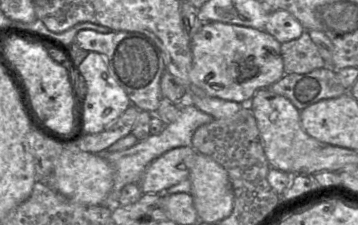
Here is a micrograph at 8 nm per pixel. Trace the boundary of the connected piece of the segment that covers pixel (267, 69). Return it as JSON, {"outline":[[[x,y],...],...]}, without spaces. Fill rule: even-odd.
{"outline":[[[205,22],[191,39],[191,83],[209,97],[247,105],[257,91],[284,75],[281,43],[265,30],[222,22]]]}

